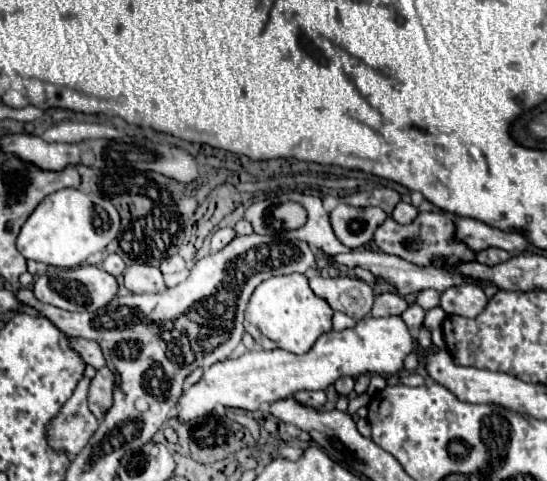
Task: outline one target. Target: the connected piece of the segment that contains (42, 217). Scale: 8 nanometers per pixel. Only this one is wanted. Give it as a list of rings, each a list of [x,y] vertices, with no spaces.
[[[63,188],[49,194],[35,212],[23,224],[17,250],[27,258],[57,268],[75,268],[85,262],[89,256],[105,250],[117,232],[105,232],[105,228],[95,226],[95,204],[91,196],[75,188]]]

